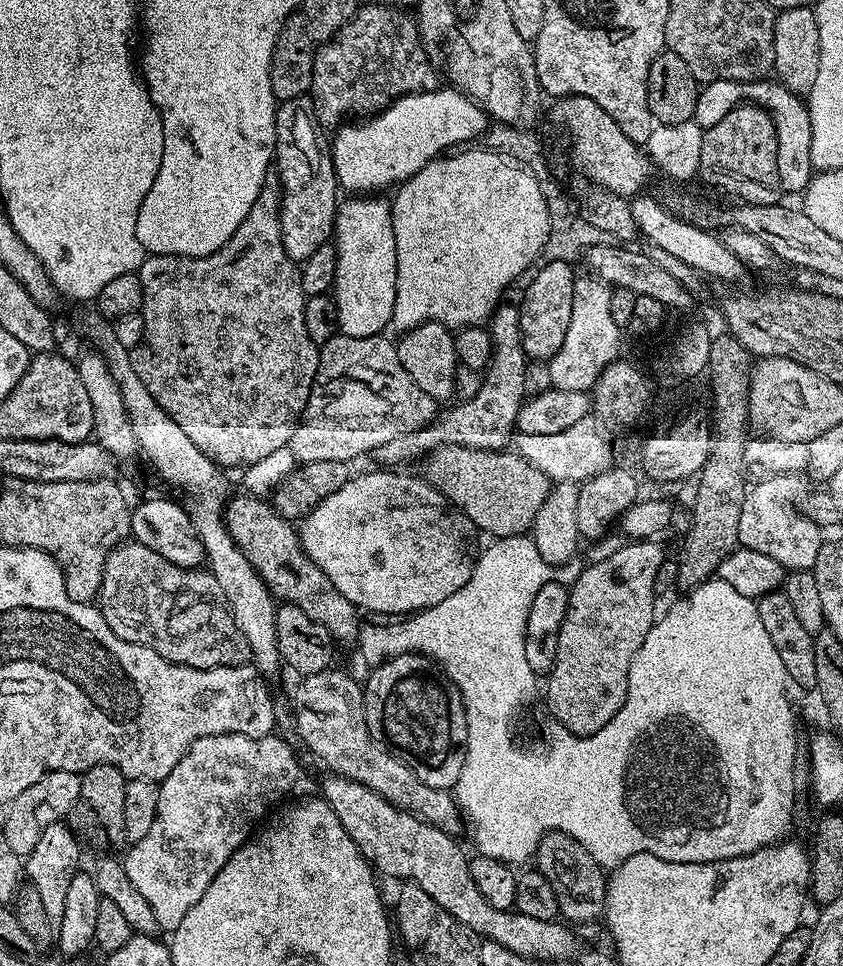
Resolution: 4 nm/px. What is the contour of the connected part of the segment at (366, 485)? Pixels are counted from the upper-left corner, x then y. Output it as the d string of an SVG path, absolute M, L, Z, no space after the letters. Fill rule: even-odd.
M404 470L376 471L380 472L364 472L361 476L353 475L346 482L346 486L342 486L342 490L330 494L330 498L326 498L322 502L318 502L318 506L314 506L314 510L310 510L310 514L299 521L300 545L304 547L304 553L320 567L322 574L326 574L326 578L330 578L333 586L343 596L350 598L350 602L355 604L357 609L364 611L365 608L368 612L381 612L384 615L381 617L384 618L400 618L405 614L422 612L425 608L442 602L442 598L450 598L450 594L462 590L462 586L466 586L466 582L470 582L474 556L468 553L468 531L473 531L474 525L463 512L453 508L439 490L430 487L427 480L419 475L416 475L417 477L407 476L404 473L407 471Z

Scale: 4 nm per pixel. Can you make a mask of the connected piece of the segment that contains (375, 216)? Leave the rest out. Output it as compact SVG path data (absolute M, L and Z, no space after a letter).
M356 194L336 210L336 283L334 299L339 335L350 338L379 336L392 323L396 293L396 247L392 205L380 194Z

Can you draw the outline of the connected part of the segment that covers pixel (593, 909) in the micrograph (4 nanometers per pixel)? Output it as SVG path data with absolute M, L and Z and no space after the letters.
M547 832L536 847L534 868L543 874L546 882L550 882L554 898L558 898L560 916L565 921L573 925L588 924L603 917L604 899L608 893L605 869L574 838L565 832Z

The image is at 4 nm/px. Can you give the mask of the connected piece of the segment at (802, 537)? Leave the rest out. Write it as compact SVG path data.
M772 474L764 479L768 480L760 480L756 485L748 488L746 498L742 502L742 515L738 518L739 547L758 550L758 554L766 554L769 558L774 558L774 562L781 564L785 570L797 572L811 570L818 558L818 550L822 543L822 537L820 537L822 529L813 520L802 515L794 503L798 496L797 477L792 474Z

